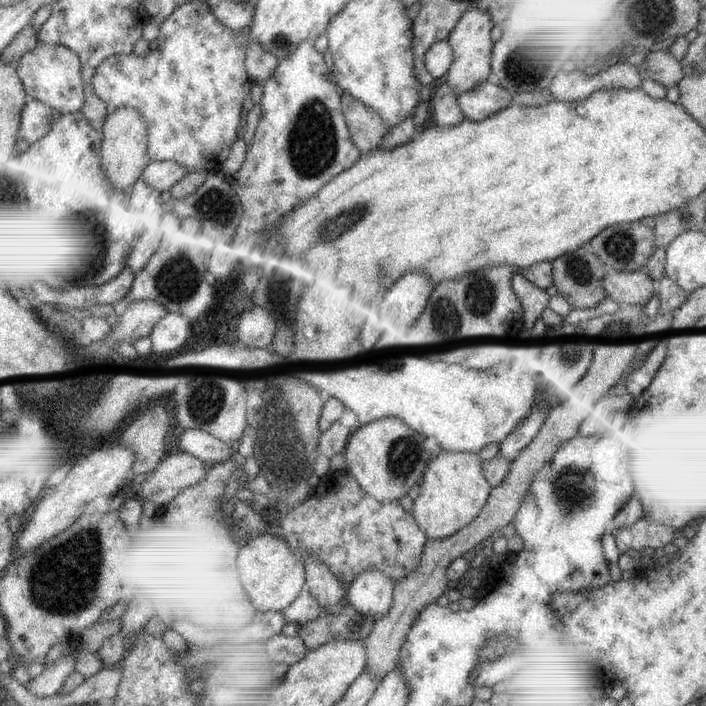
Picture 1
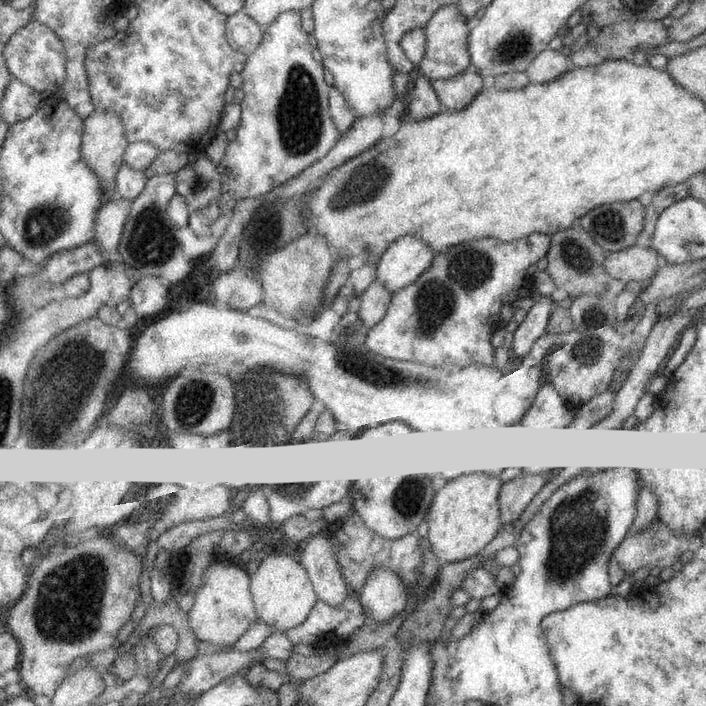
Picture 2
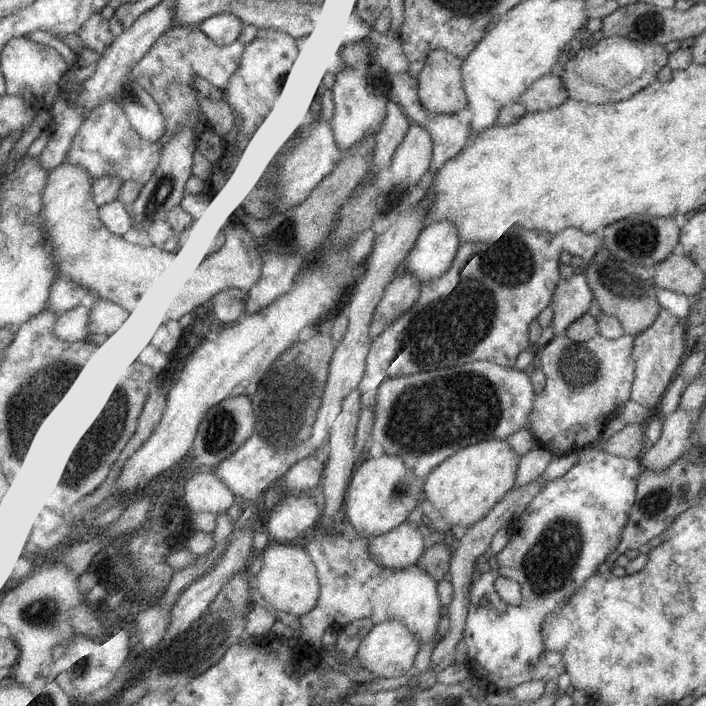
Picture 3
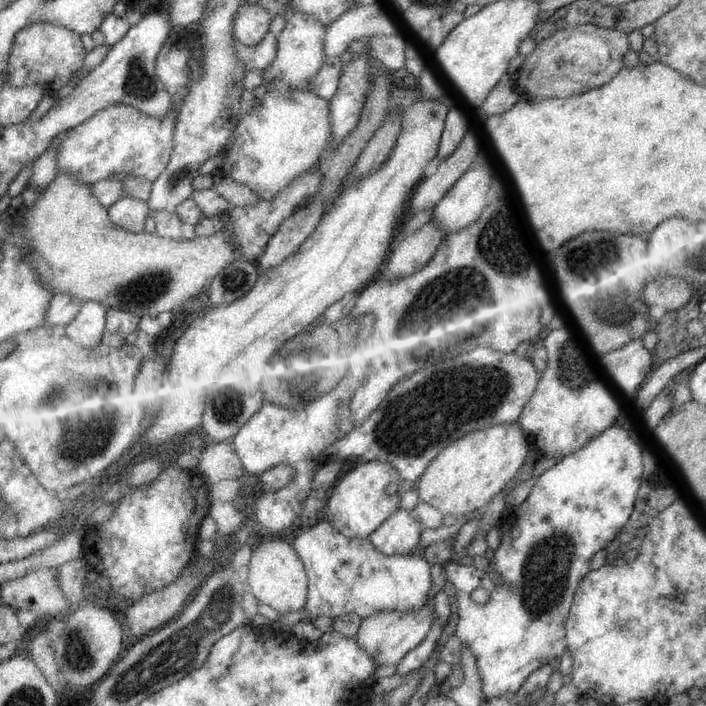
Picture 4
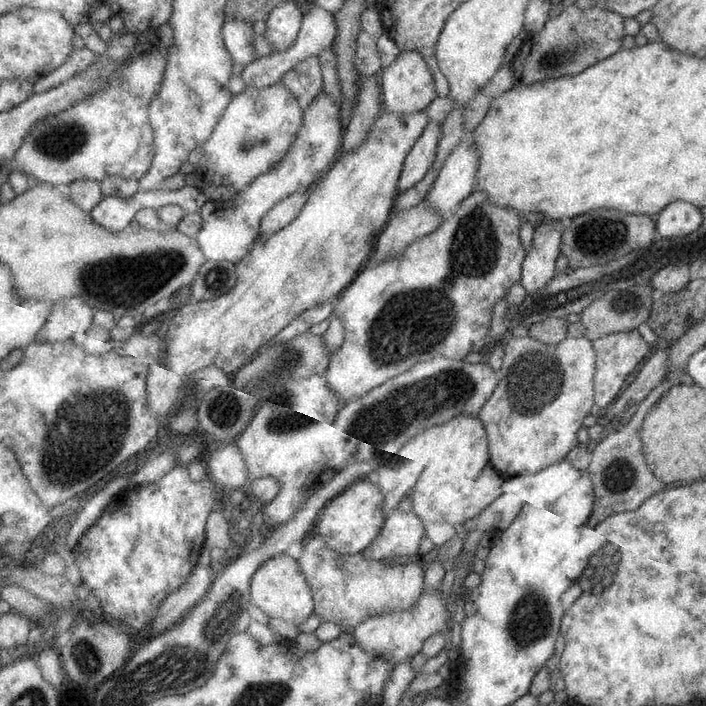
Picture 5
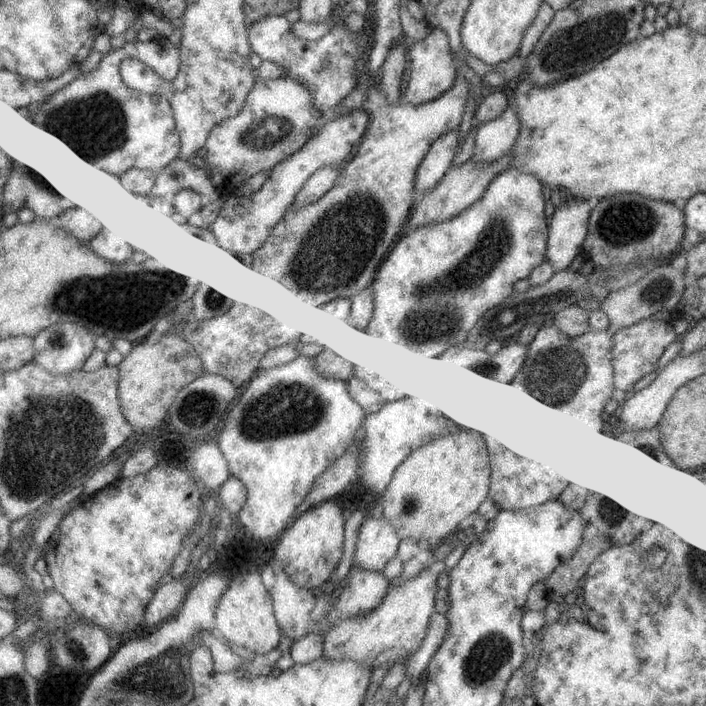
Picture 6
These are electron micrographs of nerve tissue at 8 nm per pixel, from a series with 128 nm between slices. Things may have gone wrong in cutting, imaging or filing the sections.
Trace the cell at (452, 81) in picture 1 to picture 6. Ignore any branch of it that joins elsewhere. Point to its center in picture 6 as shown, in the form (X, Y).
(434, 69)

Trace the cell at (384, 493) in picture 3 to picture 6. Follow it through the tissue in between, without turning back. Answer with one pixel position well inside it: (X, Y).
(312, 548)

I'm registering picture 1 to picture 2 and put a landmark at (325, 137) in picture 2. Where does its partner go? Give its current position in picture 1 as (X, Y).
(336, 157)

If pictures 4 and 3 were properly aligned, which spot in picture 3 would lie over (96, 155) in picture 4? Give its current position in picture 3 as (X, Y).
(80, 161)

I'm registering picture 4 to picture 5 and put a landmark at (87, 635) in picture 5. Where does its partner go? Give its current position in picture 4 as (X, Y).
(84, 624)

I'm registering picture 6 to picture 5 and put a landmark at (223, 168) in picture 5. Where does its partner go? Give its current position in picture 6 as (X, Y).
(246, 158)

